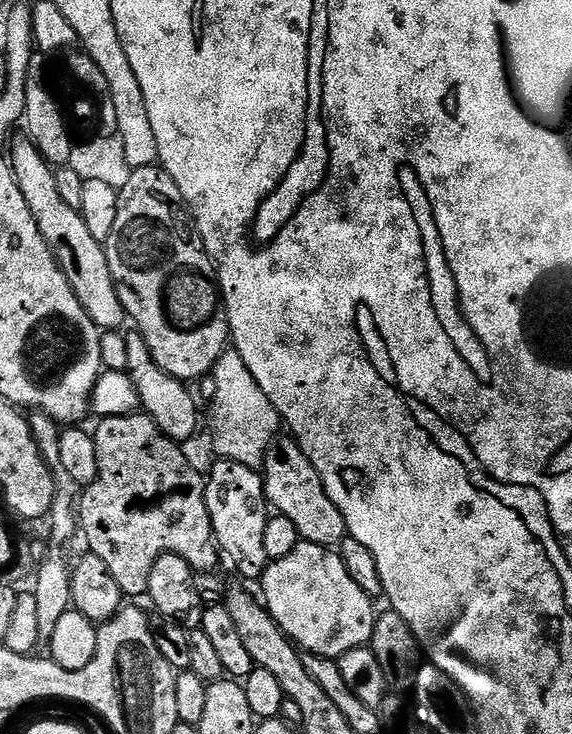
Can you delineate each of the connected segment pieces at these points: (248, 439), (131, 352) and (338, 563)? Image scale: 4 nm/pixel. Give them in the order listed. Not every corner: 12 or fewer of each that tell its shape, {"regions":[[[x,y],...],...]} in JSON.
{"regions":[[[234,350],[212,367],[212,448],[259,469],[282,428]],[[140,332],[123,333],[140,408],[171,440],[196,432],[187,383],[159,368]],[[301,542],[259,577],[305,653],[372,643],[377,609],[339,551]]]}

